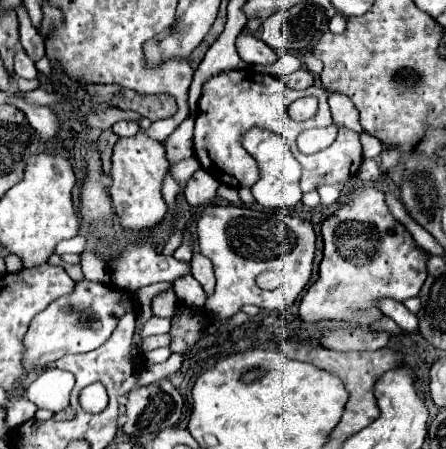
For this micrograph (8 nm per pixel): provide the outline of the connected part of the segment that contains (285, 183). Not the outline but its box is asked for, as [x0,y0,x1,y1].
[242,129,302,207]

